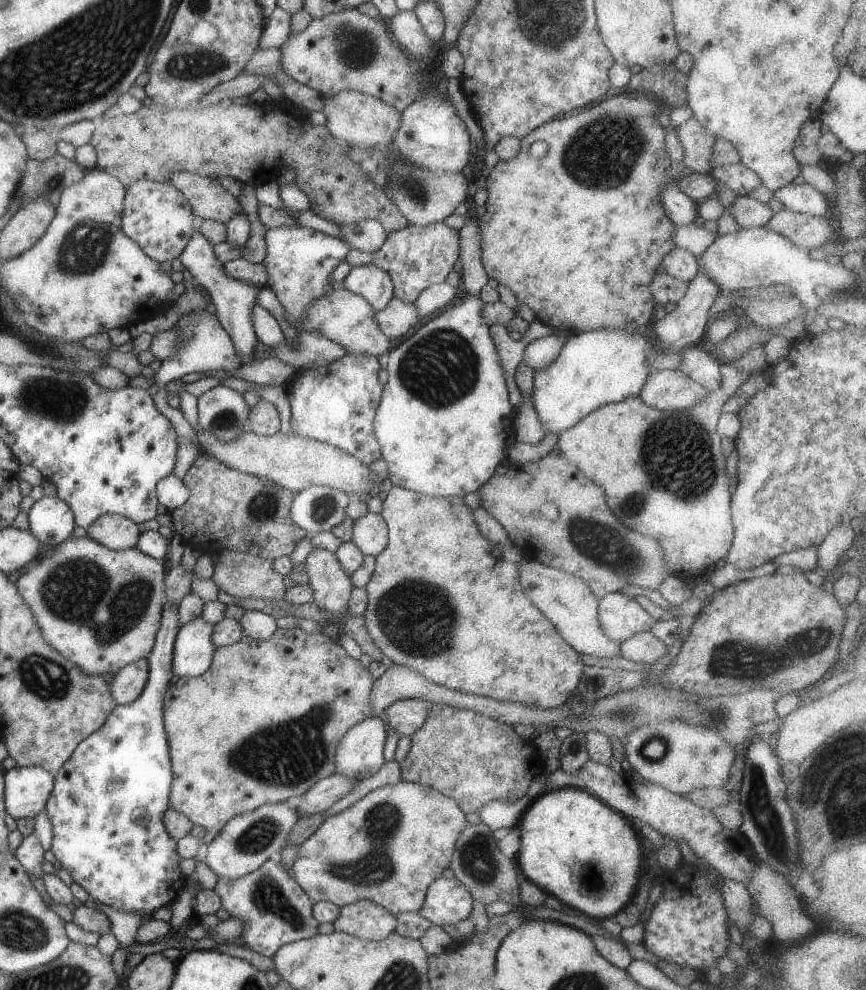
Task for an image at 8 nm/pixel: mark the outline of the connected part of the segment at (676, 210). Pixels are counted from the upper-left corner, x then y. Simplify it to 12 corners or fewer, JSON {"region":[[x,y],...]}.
{"region":[[679,185],[663,187],[660,201],[674,225],[693,223],[695,202]]}

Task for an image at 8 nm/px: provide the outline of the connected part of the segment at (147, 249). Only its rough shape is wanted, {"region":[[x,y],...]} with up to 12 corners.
{"region":[[169,182],[124,192],[122,231],[154,261],[178,258],[194,233]]}

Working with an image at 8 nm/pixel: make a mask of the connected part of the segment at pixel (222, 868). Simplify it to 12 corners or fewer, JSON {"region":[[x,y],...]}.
{"region":[[290,801],[232,816],[200,858],[217,877],[253,872],[300,817]]}

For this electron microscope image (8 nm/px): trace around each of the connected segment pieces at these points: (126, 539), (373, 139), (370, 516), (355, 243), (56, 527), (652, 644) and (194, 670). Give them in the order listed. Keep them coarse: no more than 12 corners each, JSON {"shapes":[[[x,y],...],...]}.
{"shapes":[[[102,514],[87,538],[112,551],[133,548],[138,525]],[[344,90],[324,97],[328,133],[349,146],[392,144],[398,110]],[[380,513],[353,520],[351,542],[363,555],[377,556],[388,541]],[[378,220],[340,226],[351,249],[379,250],[387,238]],[[43,495],[28,512],[28,531],[47,548],[71,536],[70,506]],[[650,631],[620,644],[620,656],[652,667],[667,647]],[[197,616],[178,628],[173,674],[196,677],[216,649]]]}

